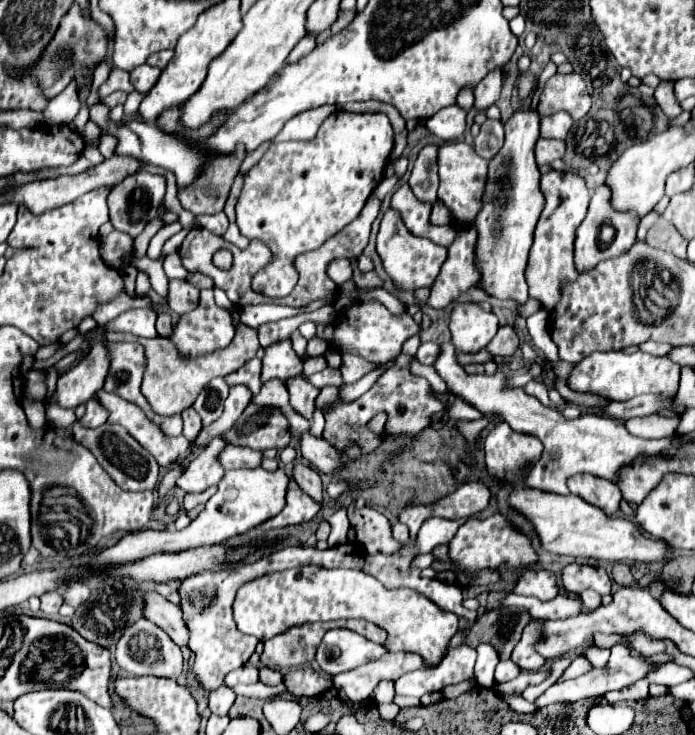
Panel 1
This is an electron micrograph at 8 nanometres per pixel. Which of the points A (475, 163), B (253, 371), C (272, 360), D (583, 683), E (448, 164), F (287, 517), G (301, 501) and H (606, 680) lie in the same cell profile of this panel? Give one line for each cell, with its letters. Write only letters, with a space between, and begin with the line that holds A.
A E
B
C
D H
F G

